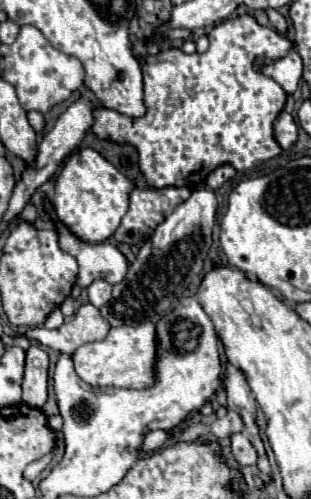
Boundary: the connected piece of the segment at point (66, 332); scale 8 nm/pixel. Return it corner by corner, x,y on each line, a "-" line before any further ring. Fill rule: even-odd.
87,302
87,304
81,304
77,314
61,328
55,328
55,330
33,328
17,336
33,338
47,348
73,354
79,346
87,342
103,340
109,334
109,330
111,330
109,322
101,316
101,312
91,302

